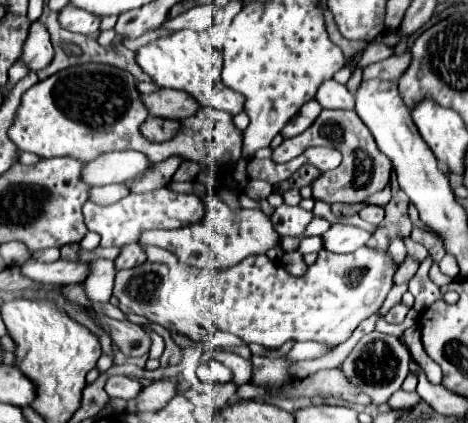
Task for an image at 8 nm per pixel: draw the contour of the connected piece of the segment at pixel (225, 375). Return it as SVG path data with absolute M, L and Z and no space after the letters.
M211 360L211 366L209 366L209 368L211 368L211 370L215 370L215 380L217 380L217 382L231 382L233 372L231 372L227 366L223 366L221 362Z

